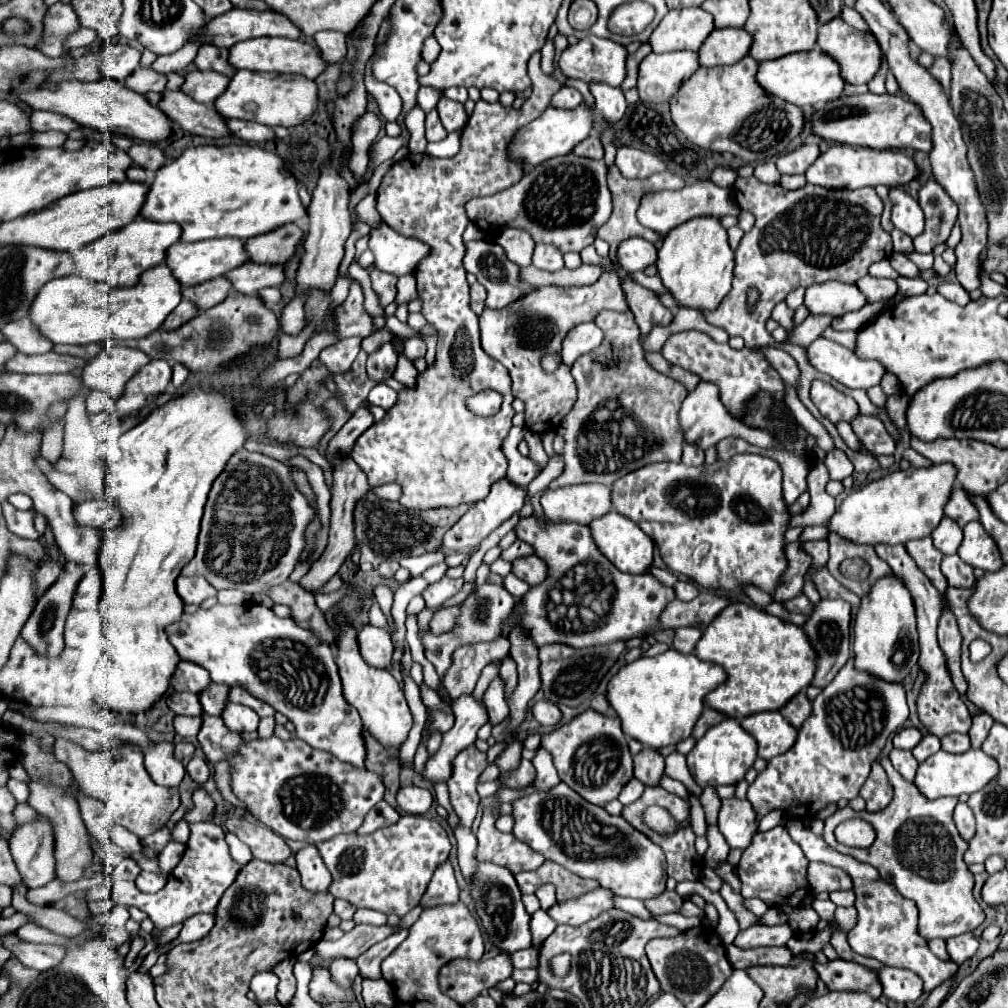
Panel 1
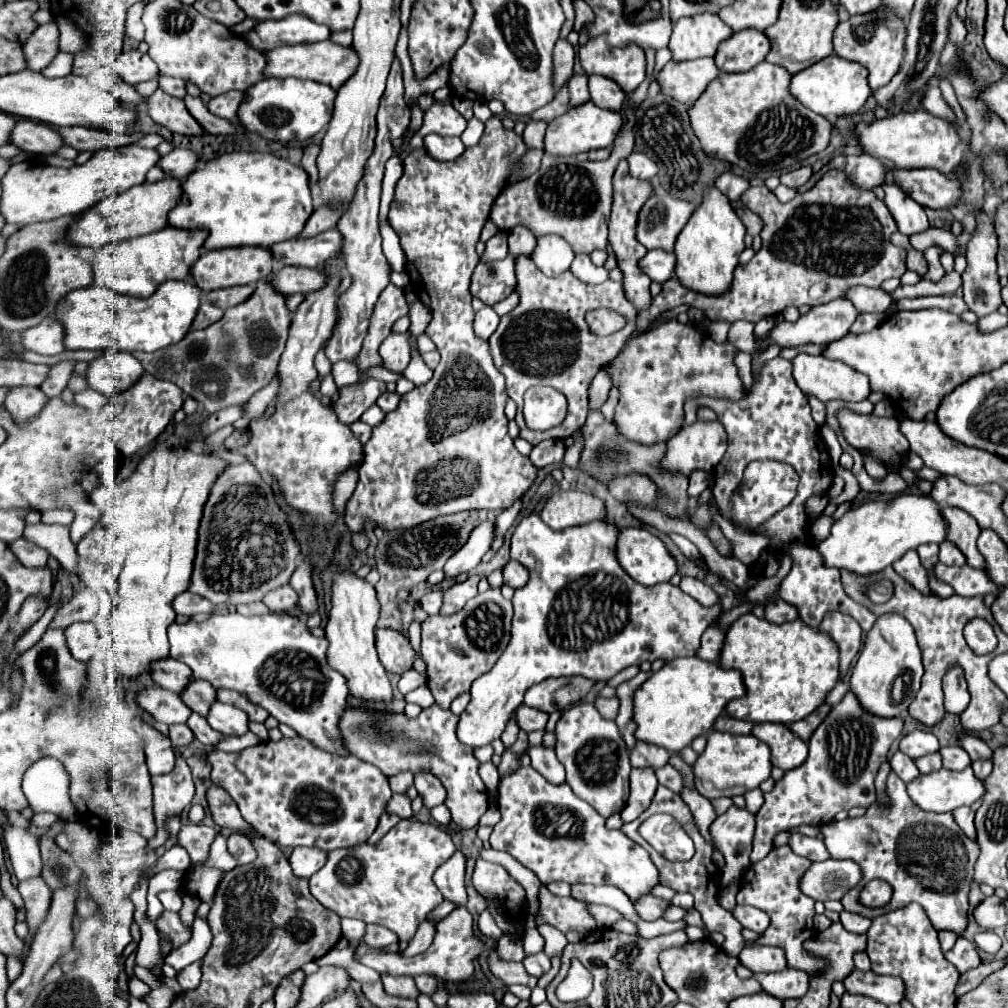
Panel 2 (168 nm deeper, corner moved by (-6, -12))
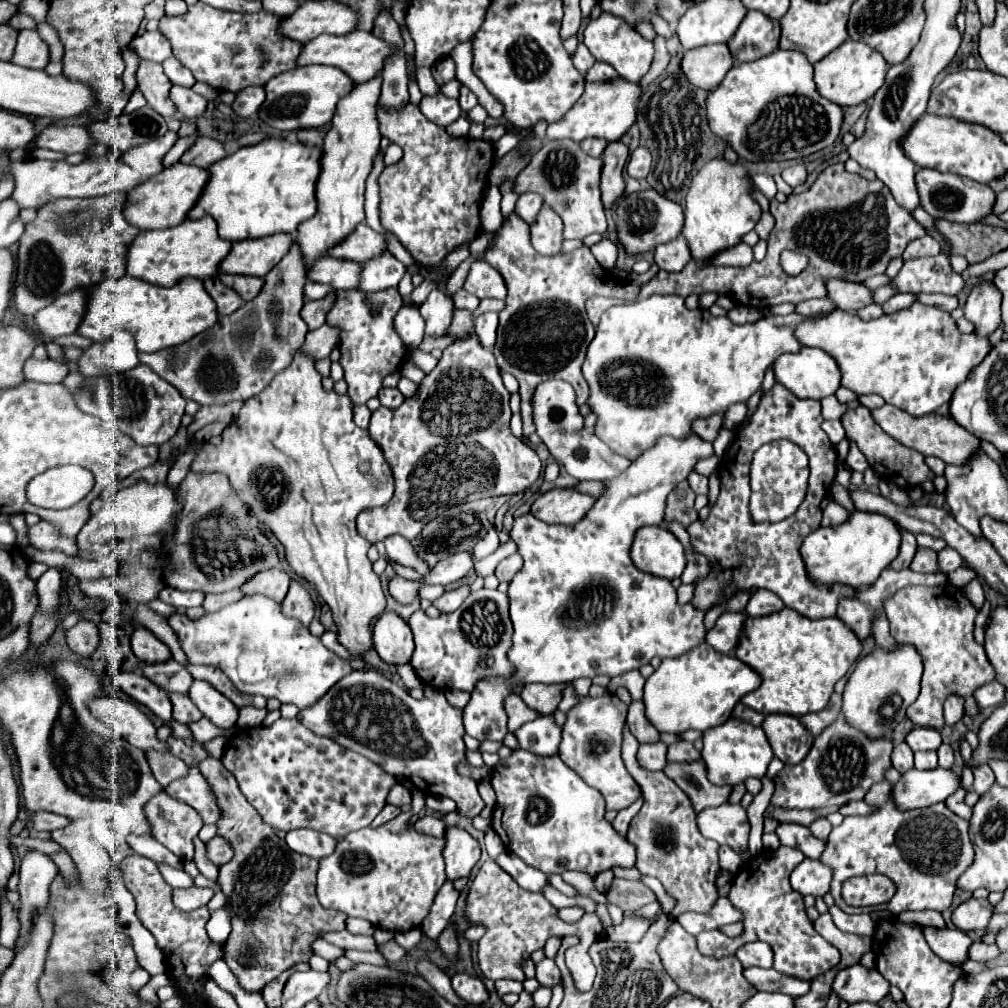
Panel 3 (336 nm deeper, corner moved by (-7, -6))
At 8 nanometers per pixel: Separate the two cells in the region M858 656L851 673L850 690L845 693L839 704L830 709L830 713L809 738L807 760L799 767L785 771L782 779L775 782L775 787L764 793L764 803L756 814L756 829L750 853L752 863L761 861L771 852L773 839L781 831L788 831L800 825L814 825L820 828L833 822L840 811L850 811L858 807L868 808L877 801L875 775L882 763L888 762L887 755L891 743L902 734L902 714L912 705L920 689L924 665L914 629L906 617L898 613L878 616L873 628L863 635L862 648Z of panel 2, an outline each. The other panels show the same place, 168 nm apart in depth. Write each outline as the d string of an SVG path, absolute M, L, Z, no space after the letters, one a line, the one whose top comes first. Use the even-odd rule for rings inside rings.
M886 613L877 618L873 628L863 635L862 648L859 652L853 673L851 673L850 690L857 696L859 703L865 711L878 717L899 717L908 710L920 689L924 665L922 665L922 653L915 636L915 631L906 617L898 613Z
M852 690L847 691L840 703L830 709L823 722L809 738L808 757L802 765L785 771L782 779L775 782L775 787L764 793L764 803L756 814L756 829L752 842L752 863L761 861L773 849L773 839L781 831L788 831L800 825L821 827L833 822L840 811L853 808L868 808L877 801L874 786L875 775L882 763L888 762L889 748L904 729L904 719L899 717L878 717L863 709Z

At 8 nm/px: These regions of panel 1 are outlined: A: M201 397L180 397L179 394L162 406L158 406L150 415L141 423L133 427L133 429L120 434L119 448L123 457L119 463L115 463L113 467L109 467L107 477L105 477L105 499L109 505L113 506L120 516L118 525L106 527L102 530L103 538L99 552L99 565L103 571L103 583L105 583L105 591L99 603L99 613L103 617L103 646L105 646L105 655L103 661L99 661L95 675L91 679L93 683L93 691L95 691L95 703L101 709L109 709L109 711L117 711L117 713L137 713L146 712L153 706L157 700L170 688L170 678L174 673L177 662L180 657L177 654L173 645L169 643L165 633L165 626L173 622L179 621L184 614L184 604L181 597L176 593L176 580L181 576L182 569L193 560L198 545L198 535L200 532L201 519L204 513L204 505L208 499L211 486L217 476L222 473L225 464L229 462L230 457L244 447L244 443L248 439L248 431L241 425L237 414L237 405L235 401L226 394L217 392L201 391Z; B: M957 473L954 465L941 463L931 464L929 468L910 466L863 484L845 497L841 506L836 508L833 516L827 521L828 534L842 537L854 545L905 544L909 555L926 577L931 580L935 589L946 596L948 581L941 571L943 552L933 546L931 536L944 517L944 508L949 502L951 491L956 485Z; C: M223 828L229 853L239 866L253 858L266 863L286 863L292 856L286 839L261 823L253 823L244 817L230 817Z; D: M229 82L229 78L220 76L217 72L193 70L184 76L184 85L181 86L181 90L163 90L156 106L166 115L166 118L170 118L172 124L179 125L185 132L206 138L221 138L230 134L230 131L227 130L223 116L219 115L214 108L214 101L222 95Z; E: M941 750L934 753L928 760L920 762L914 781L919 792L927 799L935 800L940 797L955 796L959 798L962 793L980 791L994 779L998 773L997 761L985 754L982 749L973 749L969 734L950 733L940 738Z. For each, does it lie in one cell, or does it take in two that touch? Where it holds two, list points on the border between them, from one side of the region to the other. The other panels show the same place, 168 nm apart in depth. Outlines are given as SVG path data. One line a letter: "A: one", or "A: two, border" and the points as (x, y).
A: one
B: two, border (930, 536), (925, 536), (922, 539), (911, 539), (905, 544)
C: two, border (225, 831), (233, 833), (248, 848), (253, 857)
D: two, border (180, 90), (203, 104), (213, 106)
E: two, border (971, 748), (959, 753), (941, 750)

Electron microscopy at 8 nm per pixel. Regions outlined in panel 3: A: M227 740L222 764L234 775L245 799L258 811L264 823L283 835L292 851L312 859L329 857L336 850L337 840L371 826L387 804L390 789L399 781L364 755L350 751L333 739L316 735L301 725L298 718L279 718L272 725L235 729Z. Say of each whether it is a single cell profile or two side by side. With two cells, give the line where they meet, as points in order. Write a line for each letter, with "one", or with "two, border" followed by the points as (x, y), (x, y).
A: two, border (283, 835), (288, 830), (306, 827), (330, 834), (336, 840)

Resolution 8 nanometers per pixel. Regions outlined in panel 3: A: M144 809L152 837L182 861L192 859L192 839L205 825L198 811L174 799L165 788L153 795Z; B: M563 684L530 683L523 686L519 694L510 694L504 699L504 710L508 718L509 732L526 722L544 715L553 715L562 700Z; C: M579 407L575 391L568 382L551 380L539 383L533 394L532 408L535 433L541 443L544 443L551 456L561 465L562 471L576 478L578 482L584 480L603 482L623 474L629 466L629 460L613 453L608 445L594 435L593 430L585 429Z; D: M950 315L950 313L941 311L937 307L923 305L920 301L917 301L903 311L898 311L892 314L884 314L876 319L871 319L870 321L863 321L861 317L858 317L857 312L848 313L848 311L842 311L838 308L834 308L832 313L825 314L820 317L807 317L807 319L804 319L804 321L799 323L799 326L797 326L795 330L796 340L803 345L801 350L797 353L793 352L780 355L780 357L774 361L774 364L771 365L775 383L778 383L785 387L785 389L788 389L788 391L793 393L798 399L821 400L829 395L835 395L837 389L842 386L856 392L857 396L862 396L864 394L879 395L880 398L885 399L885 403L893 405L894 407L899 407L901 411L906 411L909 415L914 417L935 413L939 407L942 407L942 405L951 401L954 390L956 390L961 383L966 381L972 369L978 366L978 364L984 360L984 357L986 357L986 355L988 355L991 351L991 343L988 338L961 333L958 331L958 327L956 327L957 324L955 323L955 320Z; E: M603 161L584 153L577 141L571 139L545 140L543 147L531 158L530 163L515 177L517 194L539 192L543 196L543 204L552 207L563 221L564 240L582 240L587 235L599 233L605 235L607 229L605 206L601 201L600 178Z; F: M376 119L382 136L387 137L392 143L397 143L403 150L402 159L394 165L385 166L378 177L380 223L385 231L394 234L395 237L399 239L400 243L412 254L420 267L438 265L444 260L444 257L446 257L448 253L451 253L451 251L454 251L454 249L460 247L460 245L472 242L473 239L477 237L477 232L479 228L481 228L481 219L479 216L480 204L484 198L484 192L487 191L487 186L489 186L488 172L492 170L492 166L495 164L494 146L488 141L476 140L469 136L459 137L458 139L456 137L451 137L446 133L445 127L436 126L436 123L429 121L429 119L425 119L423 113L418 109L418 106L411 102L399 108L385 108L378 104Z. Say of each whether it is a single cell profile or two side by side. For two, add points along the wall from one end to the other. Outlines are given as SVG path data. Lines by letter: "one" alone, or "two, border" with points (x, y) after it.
A: one
B: two, border (519, 693), (521, 699), (539, 715)
C: one
D: two, border (803, 346), (809, 345), (819, 348), (832, 357), (839, 369), (839, 383), (841, 385)
E: one
F: one

